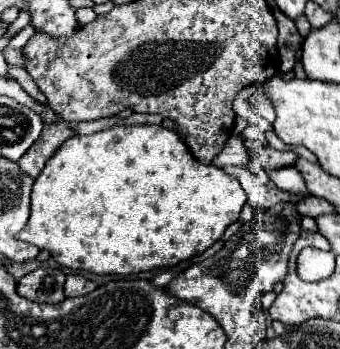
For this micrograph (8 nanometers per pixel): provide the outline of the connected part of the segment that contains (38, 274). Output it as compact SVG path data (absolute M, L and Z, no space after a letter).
M39 267L19 279L17 293L37 303L59 303L65 299L63 285L65 285L65 273L61 269Z

